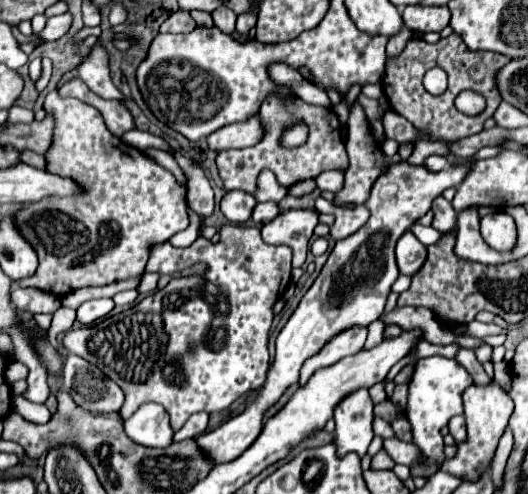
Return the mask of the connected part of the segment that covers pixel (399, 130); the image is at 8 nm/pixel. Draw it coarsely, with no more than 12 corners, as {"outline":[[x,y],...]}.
{"outline":[[393,110],[385,112],[383,134],[399,144],[419,136],[411,122]]}

